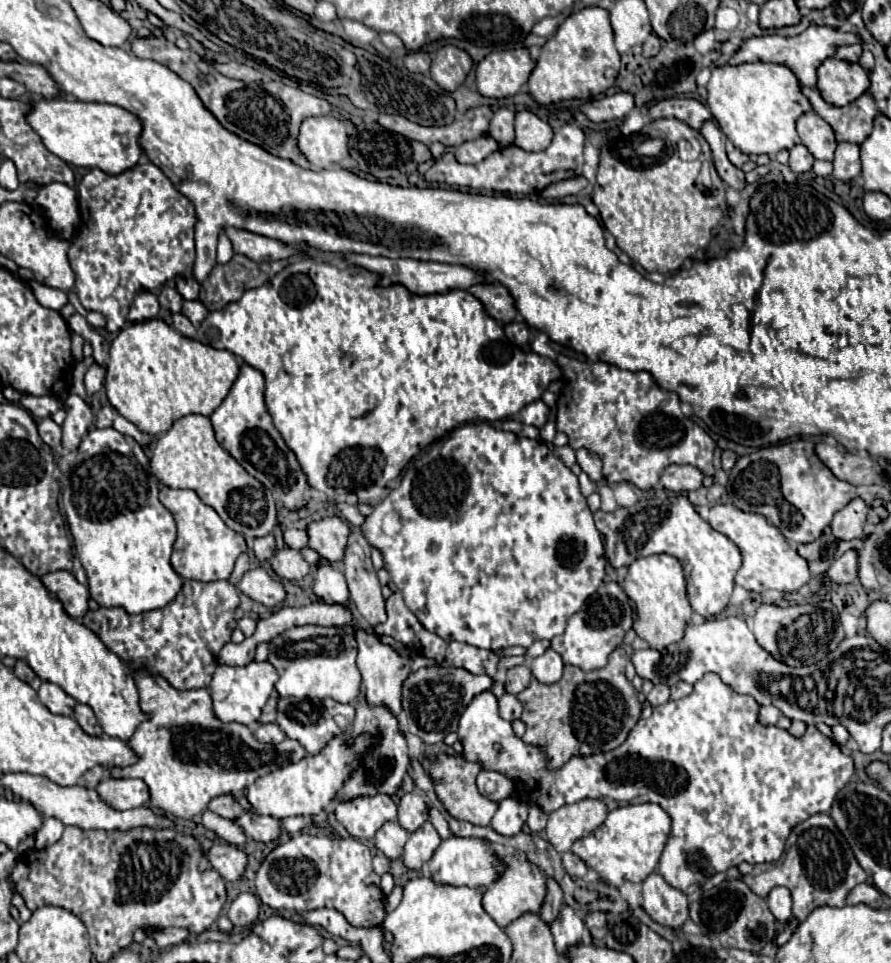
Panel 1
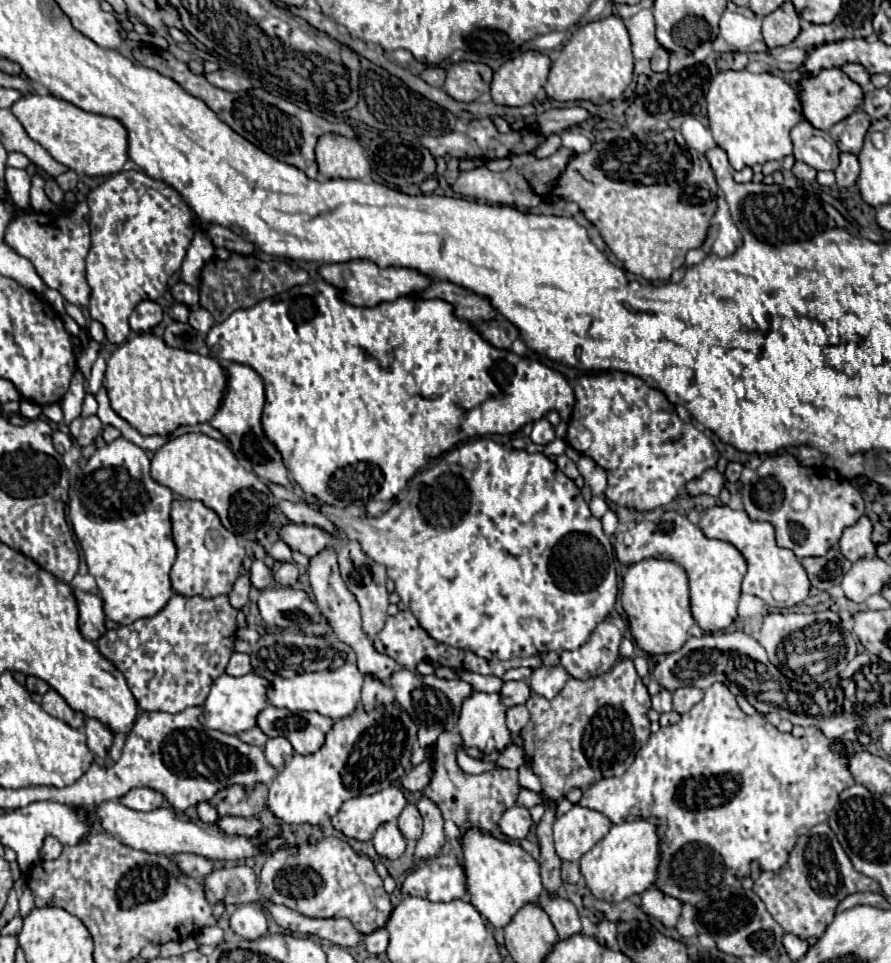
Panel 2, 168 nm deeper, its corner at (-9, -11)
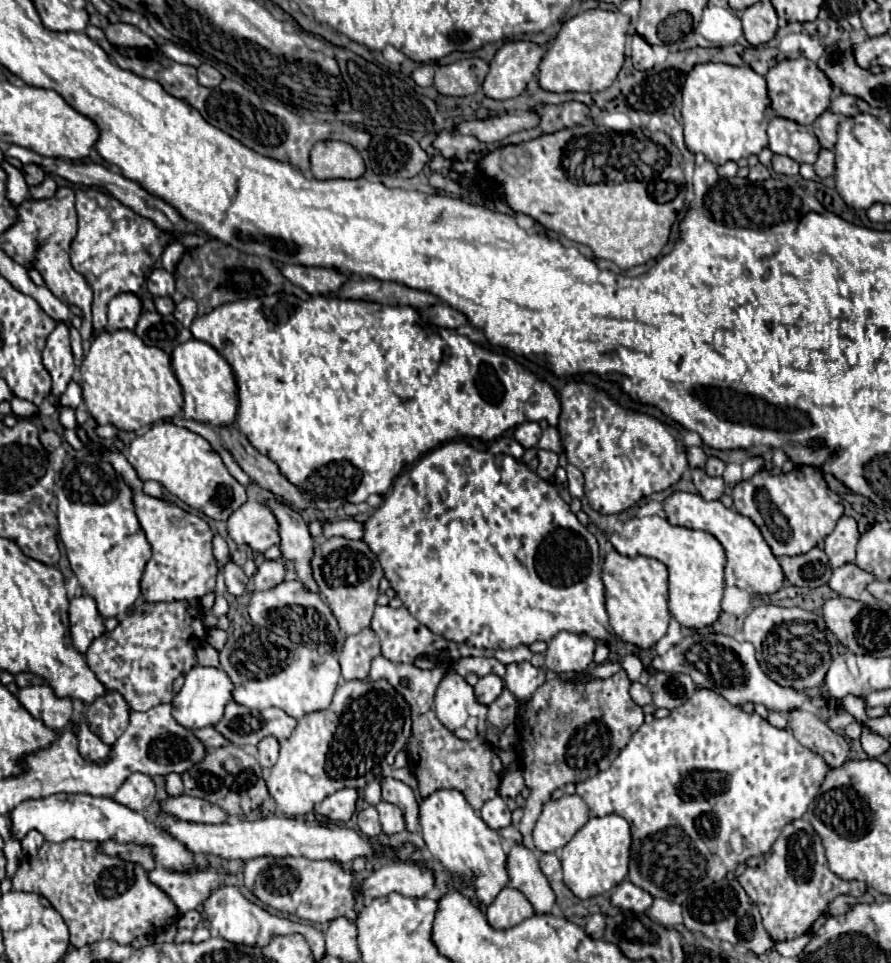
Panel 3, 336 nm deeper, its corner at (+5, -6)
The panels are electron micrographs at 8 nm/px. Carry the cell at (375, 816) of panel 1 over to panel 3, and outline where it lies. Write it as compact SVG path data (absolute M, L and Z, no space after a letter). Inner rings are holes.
M343 788L343 790L337 790L335 794L327 796L317 812L327 816L329 820L349 820L353 814L355 814L355 804L357 804L357 790L355 788Z

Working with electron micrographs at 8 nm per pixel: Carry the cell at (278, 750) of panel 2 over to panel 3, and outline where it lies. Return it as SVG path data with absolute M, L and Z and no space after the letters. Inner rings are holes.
M273 736L263 738L257 744L257 748L259 748L259 764L263 768L273 768L275 762L277 762L277 754L279 754L279 742L277 742L277 738L273 738Z

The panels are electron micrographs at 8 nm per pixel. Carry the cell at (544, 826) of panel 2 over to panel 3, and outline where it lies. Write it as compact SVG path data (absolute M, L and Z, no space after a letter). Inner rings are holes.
M623 670L607 680L591 680L585 684L557 678L545 682L525 704L517 746L525 786L529 788L525 814L519 822L519 830L527 840L553 790L563 788L569 780L575 780L577 784L609 768L633 732L643 724L643 710L633 704L629 686L631 680Z

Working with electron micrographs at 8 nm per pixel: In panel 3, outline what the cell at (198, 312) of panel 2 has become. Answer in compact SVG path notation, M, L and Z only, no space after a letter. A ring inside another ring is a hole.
M181 300L181 302L175 306L175 312L173 312L173 316L175 316L185 328L191 326L195 314L197 314L197 304L195 304L195 300Z

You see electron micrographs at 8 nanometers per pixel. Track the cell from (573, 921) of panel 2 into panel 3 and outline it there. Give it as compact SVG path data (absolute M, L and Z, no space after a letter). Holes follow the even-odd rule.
M527 844L511 846L507 854L507 874L509 886L521 890L537 914L551 912L555 904L555 894L539 870L539 856Z

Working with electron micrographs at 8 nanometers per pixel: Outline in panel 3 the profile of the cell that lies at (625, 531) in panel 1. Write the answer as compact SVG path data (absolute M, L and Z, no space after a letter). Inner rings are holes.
M661 516L631 518L619 532L609 536L613 548L623 556L647 556L663 562L669 570L669 612L685 628L711 626L721 612L725 550L719 540L703 530L673 526Z

